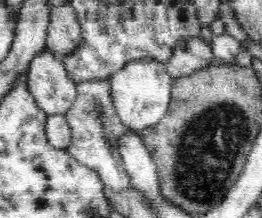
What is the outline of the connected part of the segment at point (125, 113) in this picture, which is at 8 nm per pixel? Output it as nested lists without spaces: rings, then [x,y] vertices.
[[[143,61],[143,65],[127,65],[127,69],[115,73],[115,81],[109,83],[116,114],[128,131],[142,137],[145,131],[162,123],[169,111],[173,83],[164,65],[147,65],[147,61]]]

